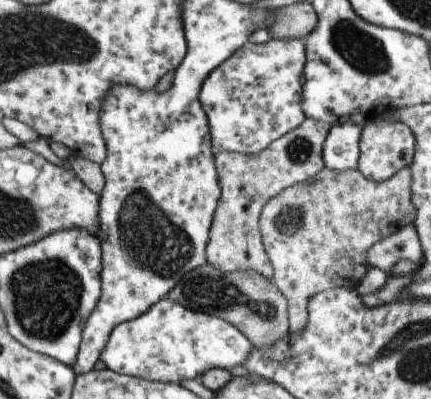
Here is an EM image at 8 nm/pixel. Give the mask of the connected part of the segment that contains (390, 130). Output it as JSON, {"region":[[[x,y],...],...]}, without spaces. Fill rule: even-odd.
{"region":[[[365,123],[359,138],[358,170],[371,181],[378,183],[388,180],[399,170],[409,167],[415,157],[415,136],[404,123]]]}

